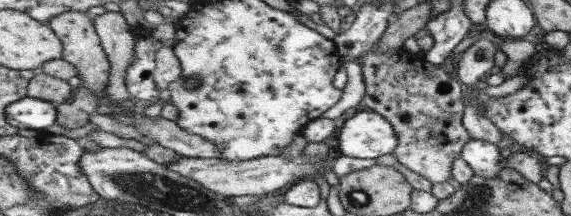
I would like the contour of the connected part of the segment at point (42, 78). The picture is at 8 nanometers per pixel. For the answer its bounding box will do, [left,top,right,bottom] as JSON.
[28,72,73,107]

